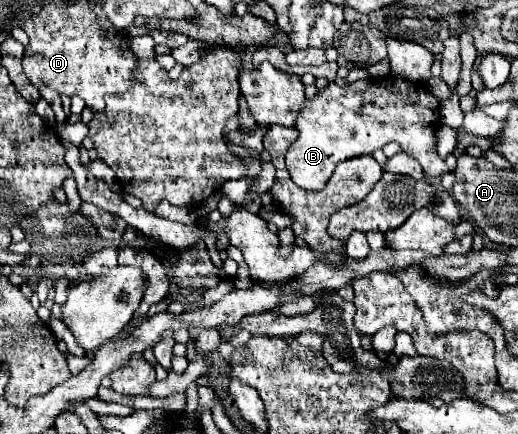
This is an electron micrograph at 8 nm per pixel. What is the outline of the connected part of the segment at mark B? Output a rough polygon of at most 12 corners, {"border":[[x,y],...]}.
{"border":[[399,77],[329,83],[297,115],[287,169],[323,189],[337,163],[397,141],[425,177],[439,99]]}

